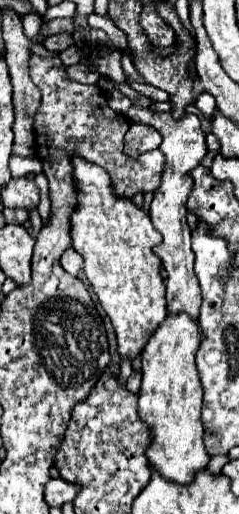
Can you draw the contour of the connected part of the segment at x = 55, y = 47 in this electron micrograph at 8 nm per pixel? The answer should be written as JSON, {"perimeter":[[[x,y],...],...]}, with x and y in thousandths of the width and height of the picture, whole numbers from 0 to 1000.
{"perimeter":[[[259,64],[259,68],[218,68],[184,80],[184,91],[209,99],[268,99],[289,89],[310,88],[310,76],[293,64]]]}

